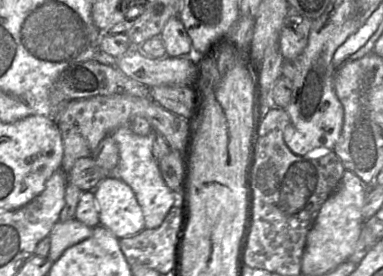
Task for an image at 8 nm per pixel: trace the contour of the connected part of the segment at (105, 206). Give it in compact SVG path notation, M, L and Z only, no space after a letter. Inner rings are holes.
M115 174L104 178L93 190L99 211L100 225L109 229L117 238L132 236L145 229L142 209L131 187Z

